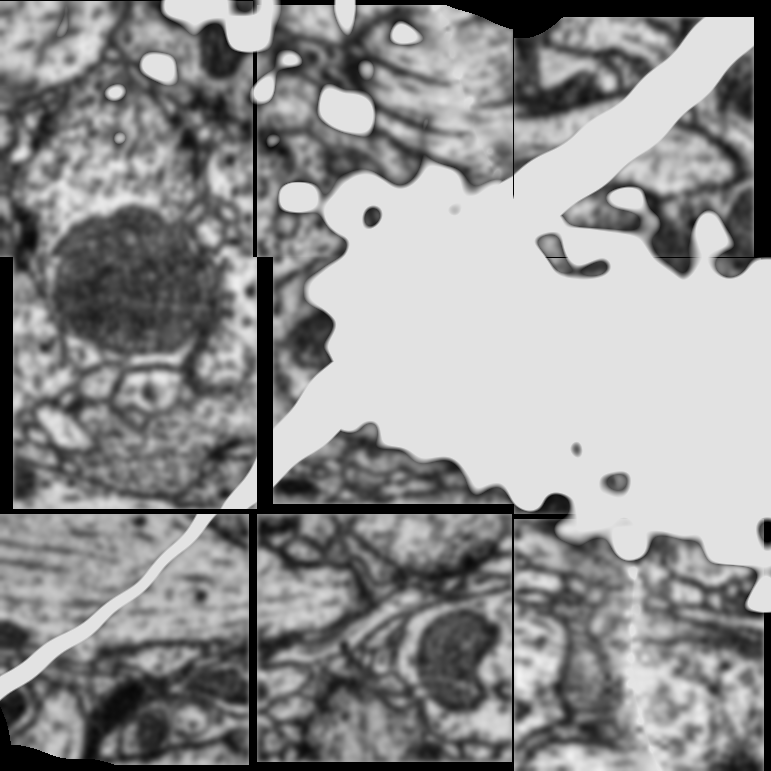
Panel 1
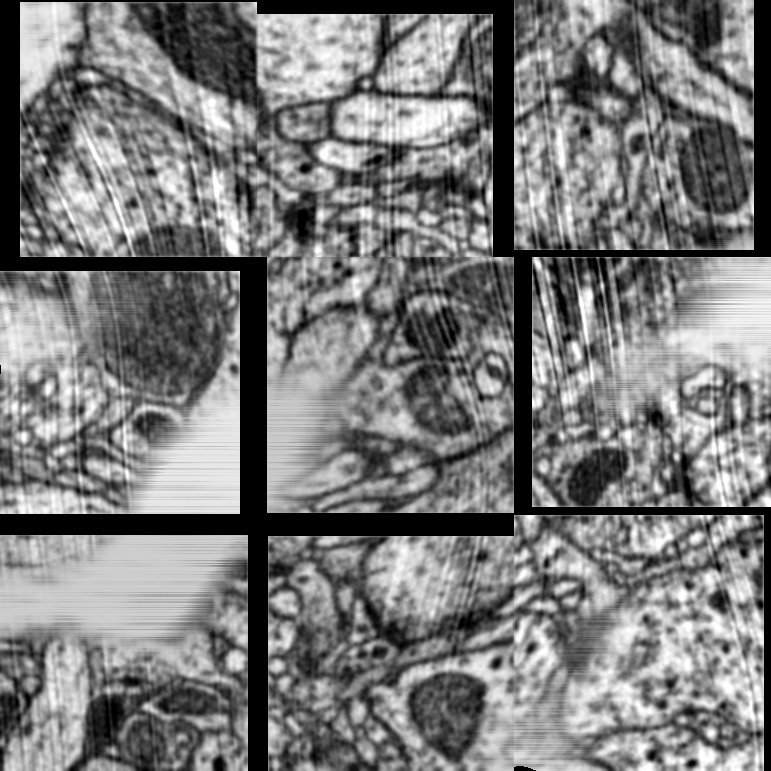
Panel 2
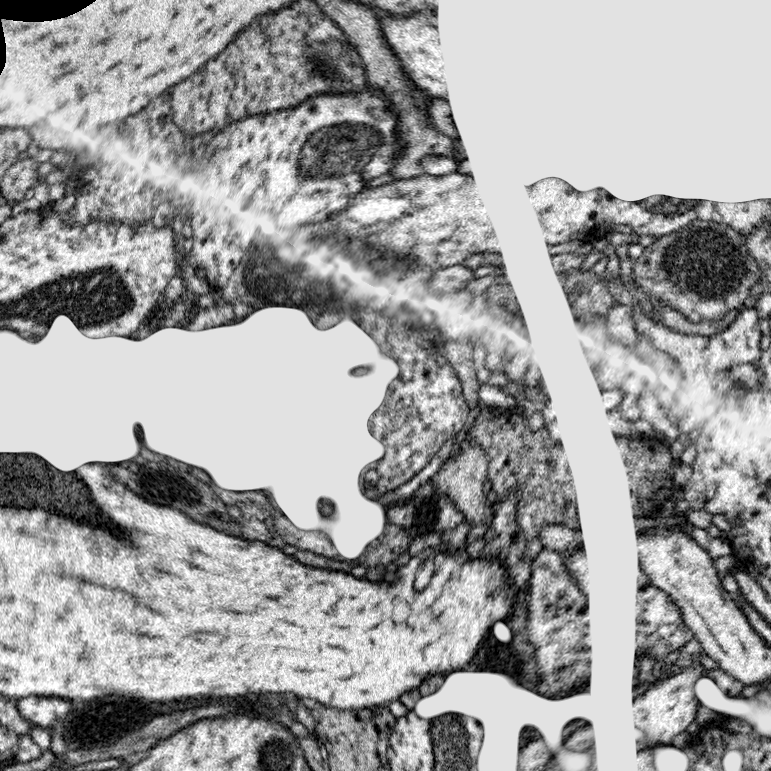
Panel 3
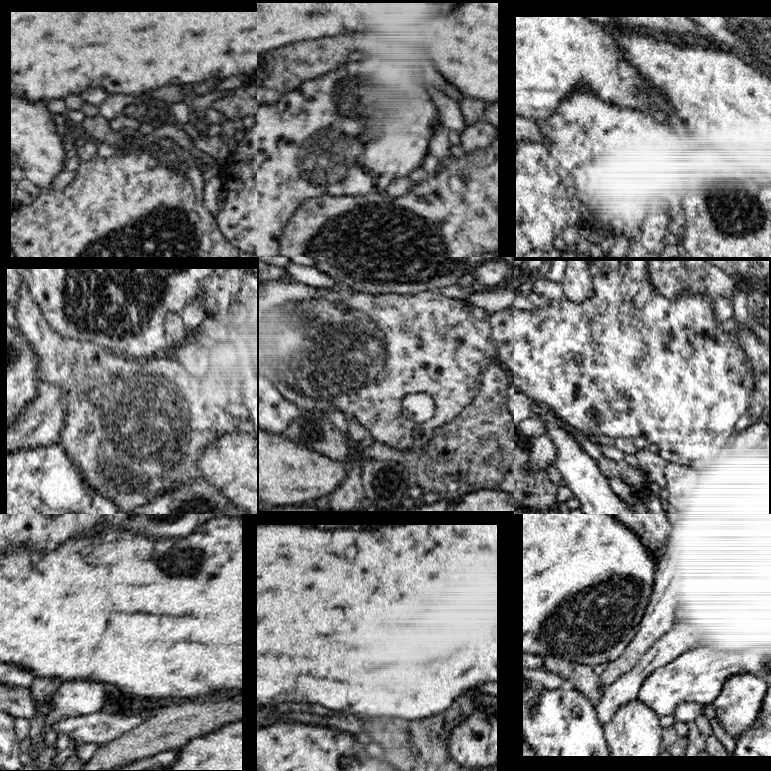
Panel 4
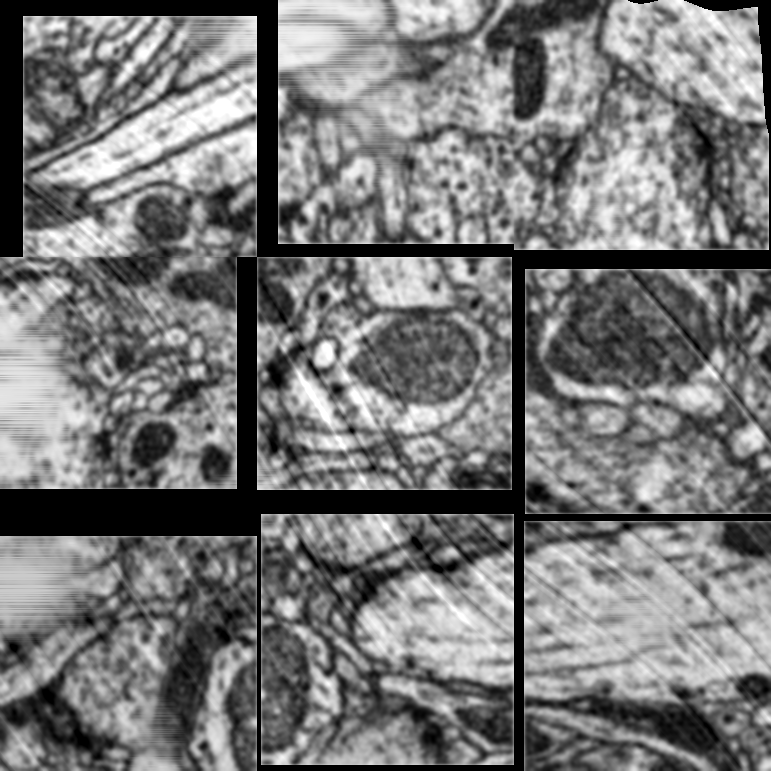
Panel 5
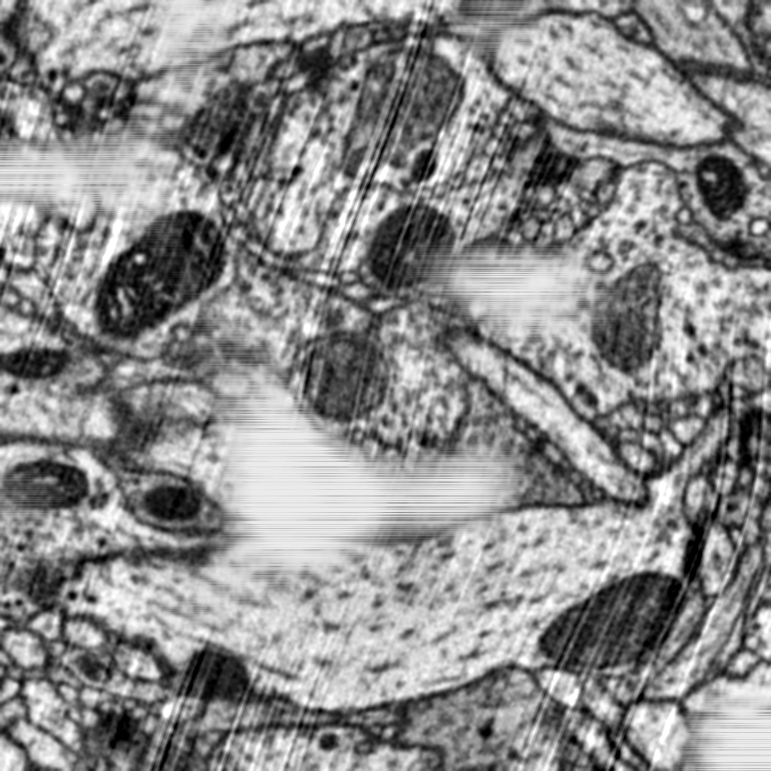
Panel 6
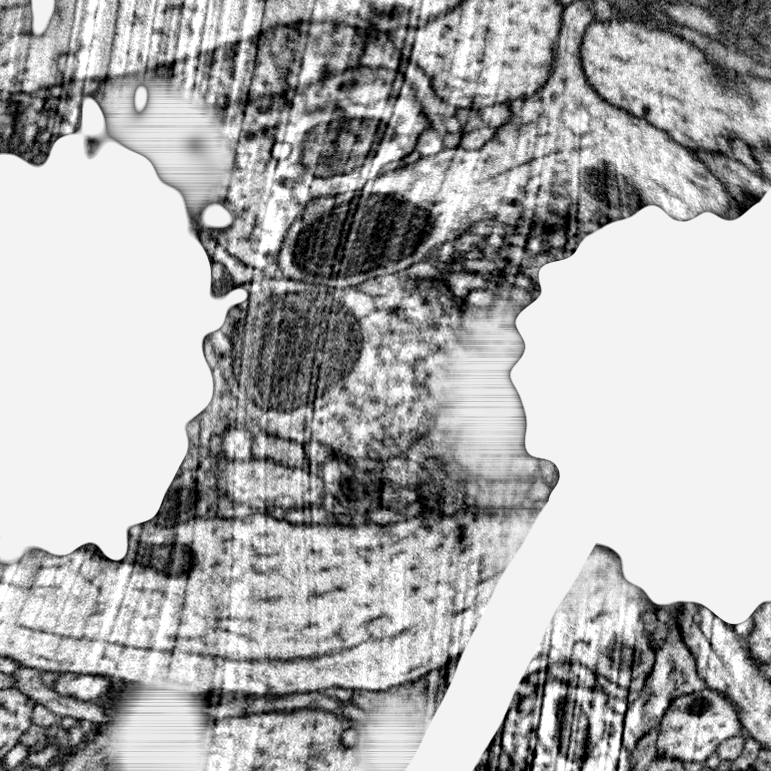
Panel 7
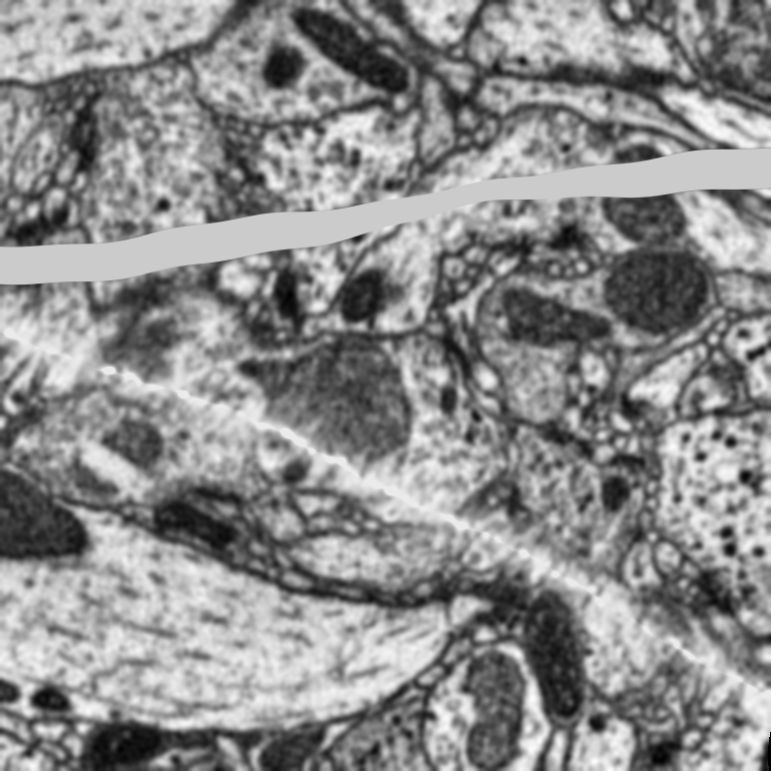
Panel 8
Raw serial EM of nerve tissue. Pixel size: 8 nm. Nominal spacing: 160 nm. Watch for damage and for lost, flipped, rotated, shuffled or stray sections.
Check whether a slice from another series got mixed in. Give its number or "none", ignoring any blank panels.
none

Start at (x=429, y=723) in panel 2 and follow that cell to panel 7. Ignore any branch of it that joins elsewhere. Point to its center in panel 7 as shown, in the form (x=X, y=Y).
(x=564, y=735)

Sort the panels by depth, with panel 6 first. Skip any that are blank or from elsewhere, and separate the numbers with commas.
6, 4, 7, 3, 8, 5, 1, 2

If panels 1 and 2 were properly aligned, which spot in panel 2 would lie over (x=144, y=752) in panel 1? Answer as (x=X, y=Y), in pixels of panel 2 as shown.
(x=141, y=759)

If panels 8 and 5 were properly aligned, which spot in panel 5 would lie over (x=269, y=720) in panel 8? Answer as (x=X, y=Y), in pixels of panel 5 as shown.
(x=503, y=685)

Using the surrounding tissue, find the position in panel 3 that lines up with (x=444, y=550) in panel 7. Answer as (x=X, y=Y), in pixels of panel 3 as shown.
(x=409, y=593)

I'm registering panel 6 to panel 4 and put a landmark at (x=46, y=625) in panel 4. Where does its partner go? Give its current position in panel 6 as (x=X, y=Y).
(x=84, y=601)

